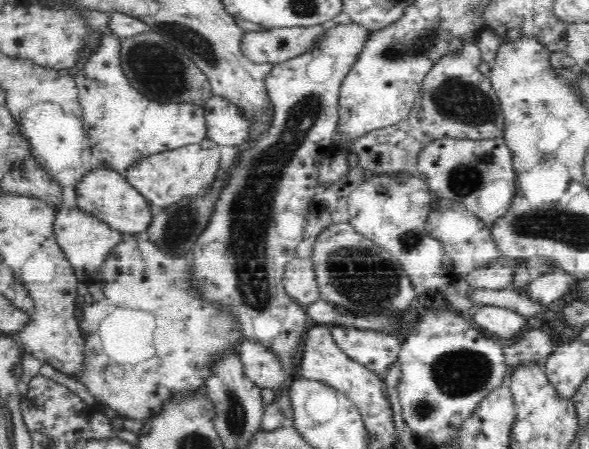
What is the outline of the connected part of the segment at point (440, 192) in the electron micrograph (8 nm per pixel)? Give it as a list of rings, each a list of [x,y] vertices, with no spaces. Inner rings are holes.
[[[504,138],[486,141],[443,139],[427,145],[418,158],[418,174],[427,179],[443,205],[463,205],[467,212],[492,226],[510,208],[517,192],[514,154]]]

